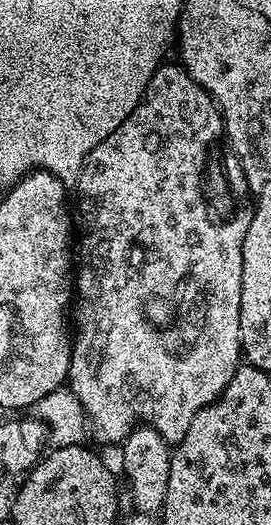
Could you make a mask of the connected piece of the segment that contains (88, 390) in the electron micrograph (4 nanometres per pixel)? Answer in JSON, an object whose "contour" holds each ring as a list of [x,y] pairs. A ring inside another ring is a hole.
{"contour":[[[168,61],[157,67],[139,105],[124,118],[124,124],[113,135],[106,137],[106,141],[99,143],[86,157],[78,180],[80,215],[78,211],[78,266],[74,271],[74,338],[66,383],[78,397],[87,422],[91,426],[93,423],[100,430],[101,441],[115,445],[122,444],[138,424],[153,427],[169,445],[180,443],[182,437],[186,437],[186,429],[190,429],[190,421],[194,421],[194,417],[198,417],[198,413],[206,409],[206,405],[216,402],[226,385],[230,385],[236,370],[242,366],[242,241],[246,241],[246,229],[250,229],[252,213],[240,213],[242,219],[234,219],[230,215],[234,211],[230,201],[238,199],[240,203],[240,197],[246,197],[250,193],[232,193],[232,197],[228,195],[228,187],[240,191],[240,187],[248,186],[246,181],[228,181],[228,155],[232,148],[226,142],[224,118],[220,116],[220,109],[212,100],[211,93],[202,89],[202,85],[198,85],[198,81],[194,81],[194,77],[190,77],[183,66],[173,63]],[[136,243],[148,250],[148,260],[140,268],[136,268],[136,263],[128,252],[135,249]]]}

